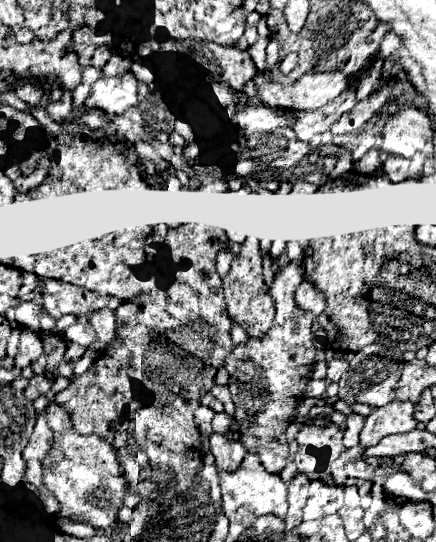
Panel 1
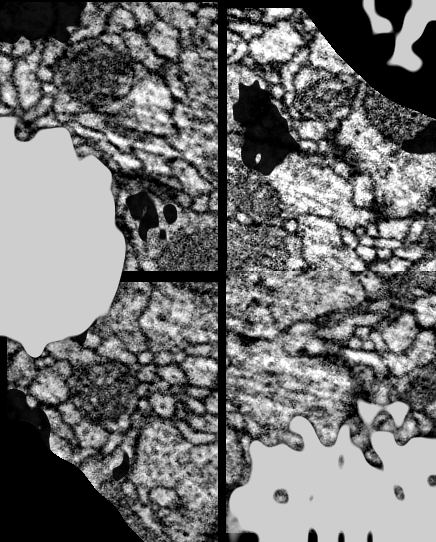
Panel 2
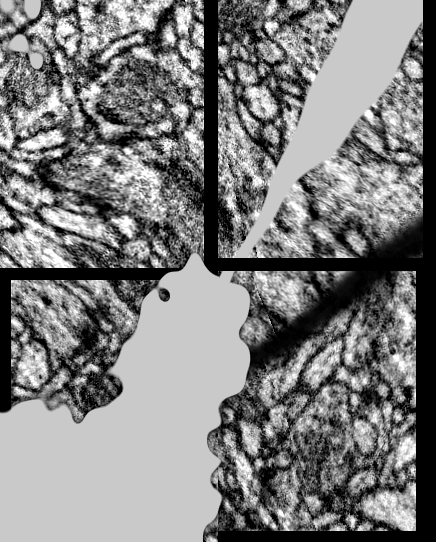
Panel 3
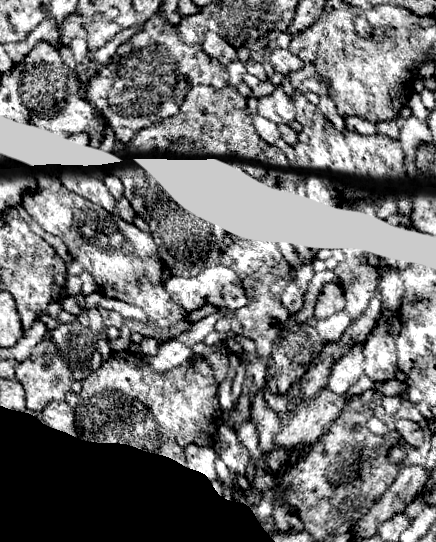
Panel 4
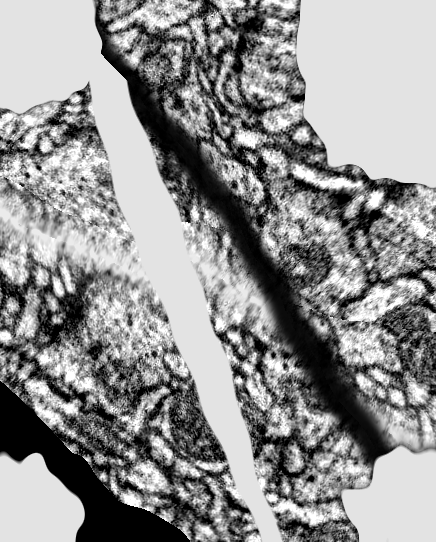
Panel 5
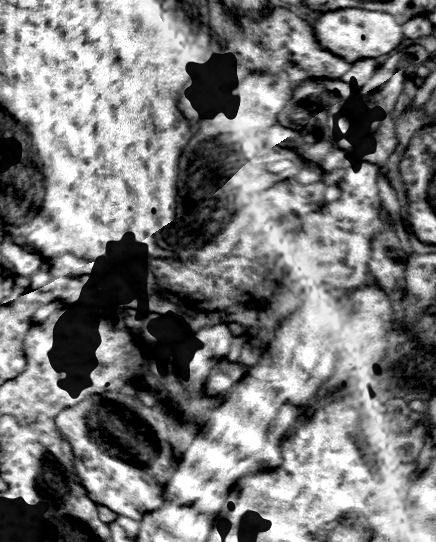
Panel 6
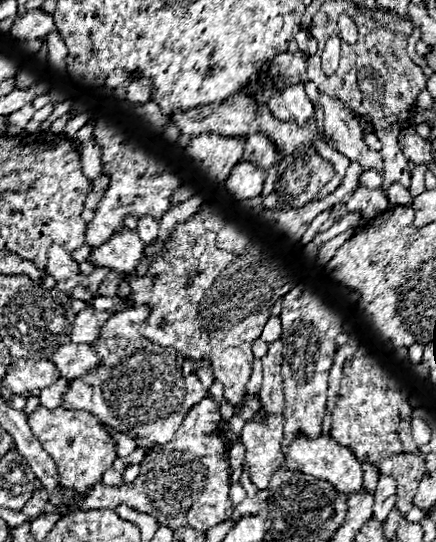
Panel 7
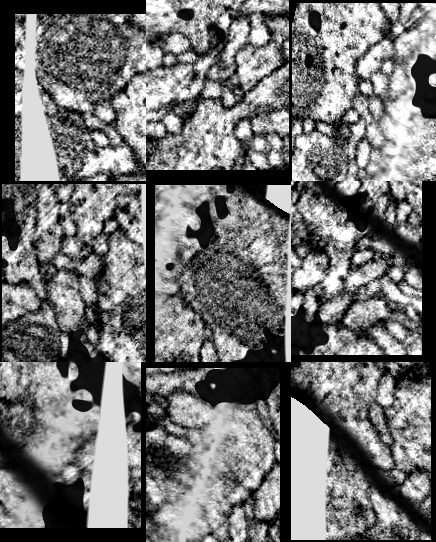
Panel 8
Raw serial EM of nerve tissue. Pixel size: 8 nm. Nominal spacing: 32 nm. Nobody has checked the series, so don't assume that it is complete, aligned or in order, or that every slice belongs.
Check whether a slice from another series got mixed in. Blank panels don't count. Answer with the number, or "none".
6

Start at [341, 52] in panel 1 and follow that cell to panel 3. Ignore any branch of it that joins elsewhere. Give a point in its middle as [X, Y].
[309, 452]

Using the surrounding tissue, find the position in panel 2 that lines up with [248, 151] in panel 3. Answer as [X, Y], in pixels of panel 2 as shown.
[235, 315]

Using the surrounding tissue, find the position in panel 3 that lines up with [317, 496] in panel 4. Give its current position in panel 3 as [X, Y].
[289, 510]

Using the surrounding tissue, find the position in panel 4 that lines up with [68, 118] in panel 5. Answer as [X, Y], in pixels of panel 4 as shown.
[395, 205]

